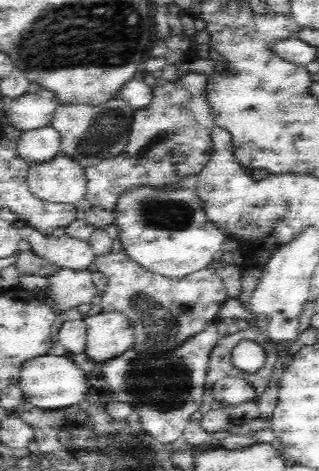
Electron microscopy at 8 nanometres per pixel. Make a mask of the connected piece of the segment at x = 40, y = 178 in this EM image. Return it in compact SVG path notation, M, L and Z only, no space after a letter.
M65 154L32 165L27 172L31 192L41 200L77 204L87 194L85 167Z

